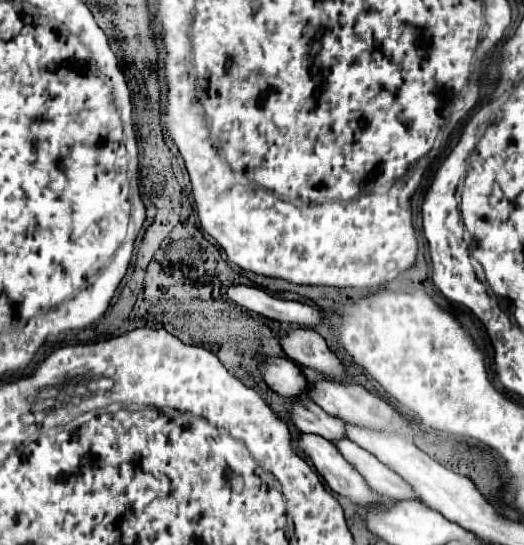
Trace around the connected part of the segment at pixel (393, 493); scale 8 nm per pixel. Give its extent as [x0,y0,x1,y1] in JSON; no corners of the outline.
[336,440,418,500]

